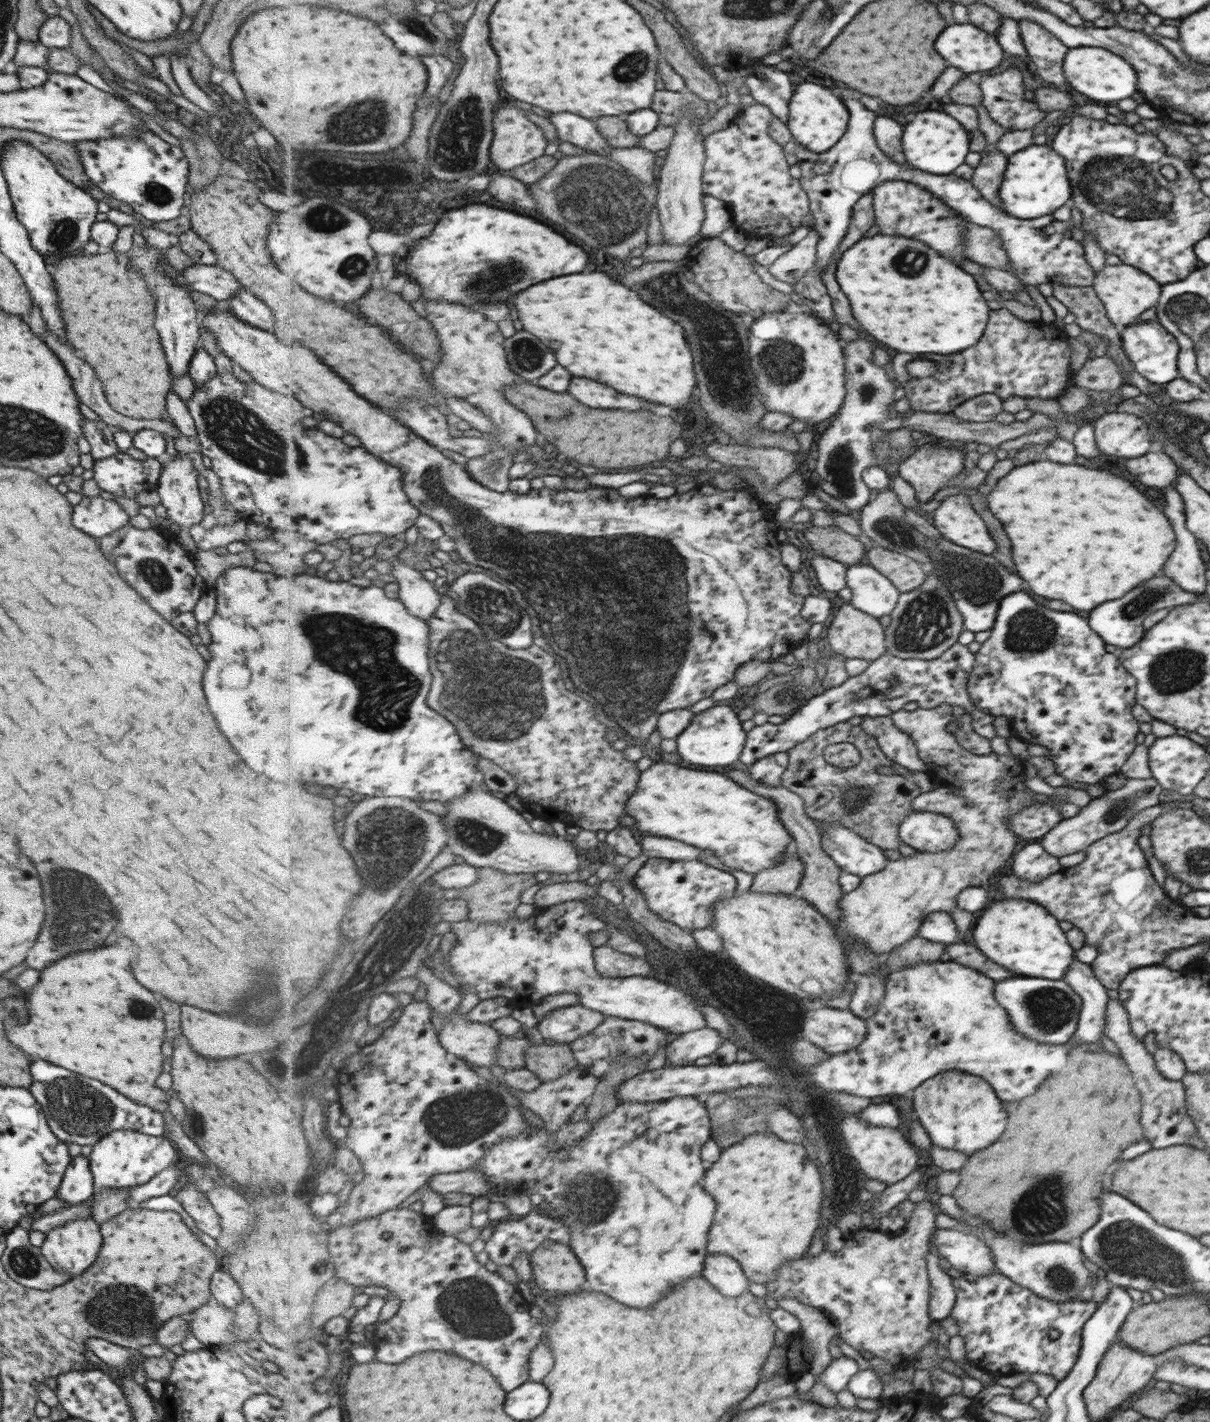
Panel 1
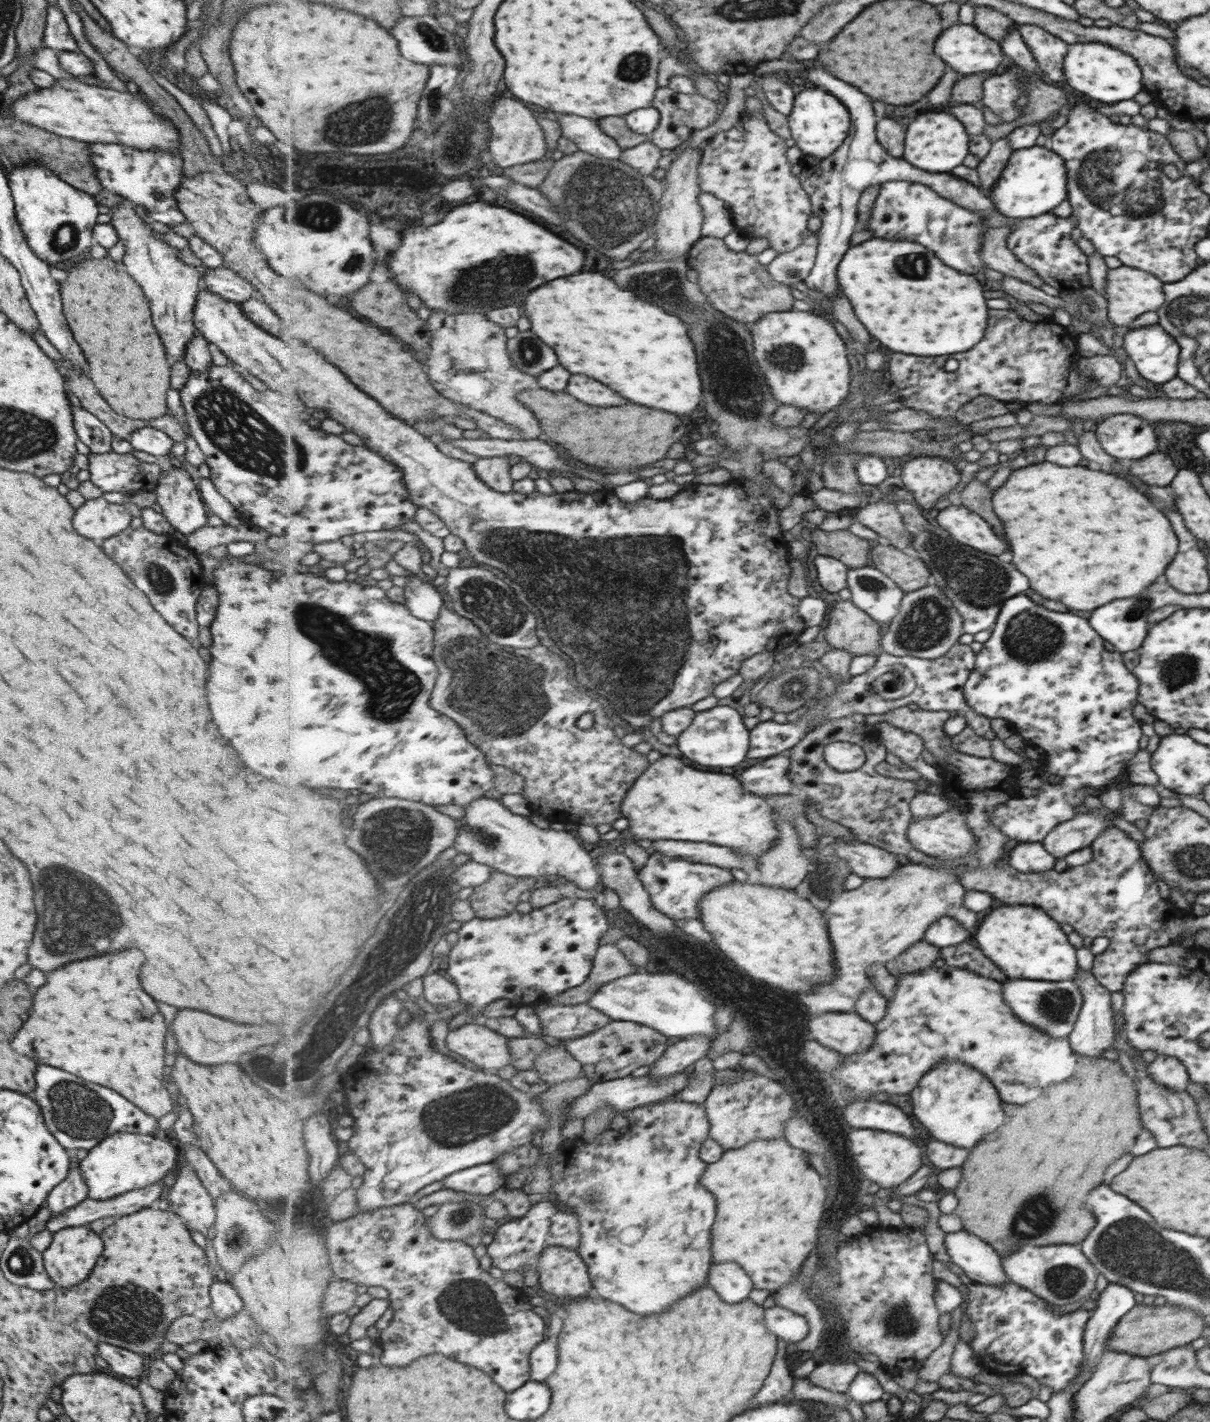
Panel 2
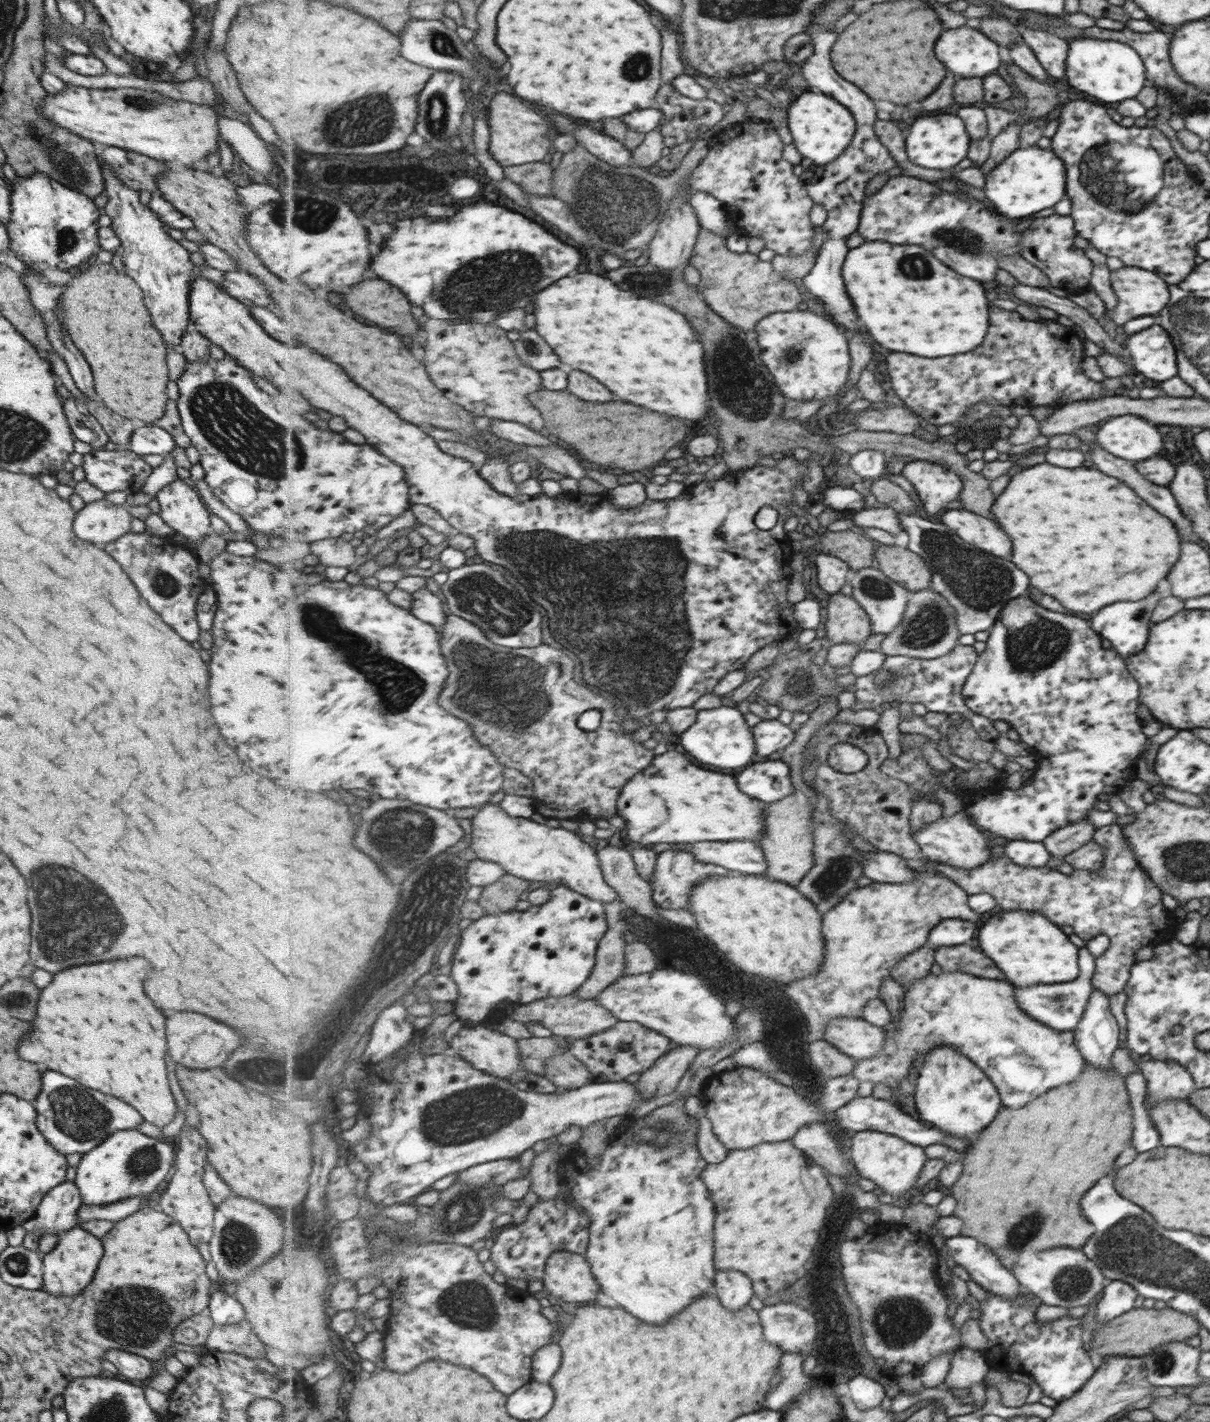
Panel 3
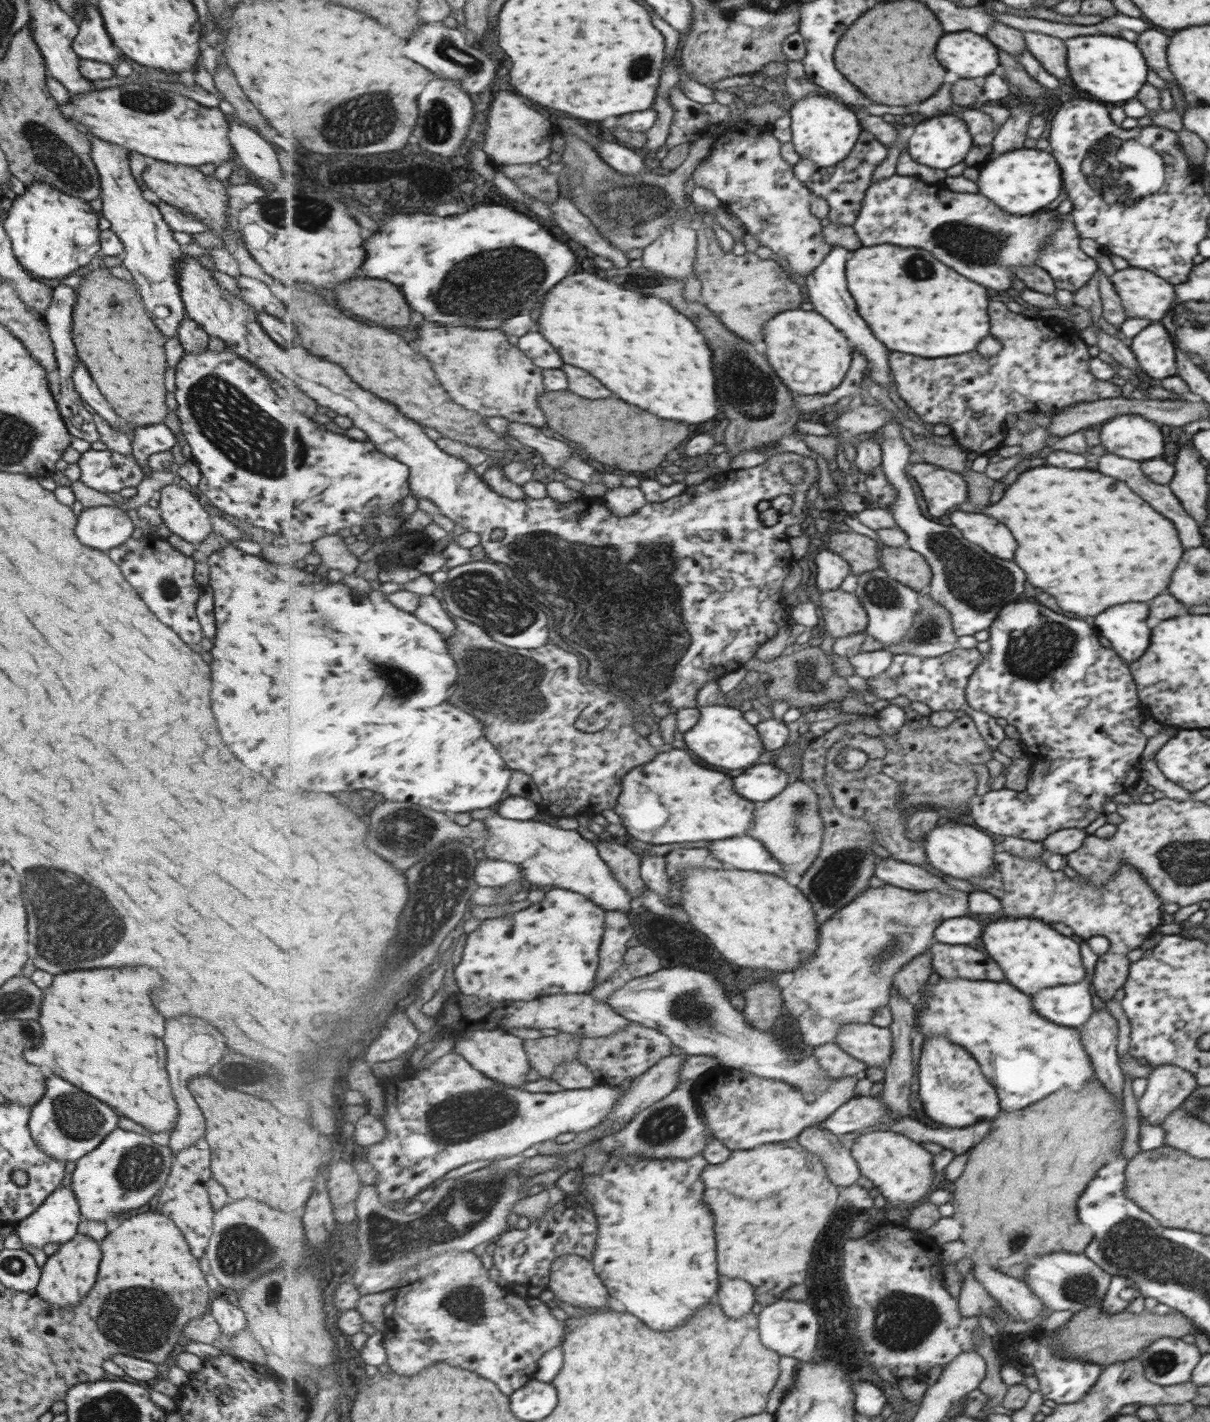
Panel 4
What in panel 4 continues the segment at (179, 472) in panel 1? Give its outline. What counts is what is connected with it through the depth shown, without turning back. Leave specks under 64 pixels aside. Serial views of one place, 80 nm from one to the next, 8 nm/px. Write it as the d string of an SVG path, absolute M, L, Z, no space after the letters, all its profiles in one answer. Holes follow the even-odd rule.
M175 484L163 486L157 494L157 501L162 523L185 542L197 546L212 532L210 514L187 490Z

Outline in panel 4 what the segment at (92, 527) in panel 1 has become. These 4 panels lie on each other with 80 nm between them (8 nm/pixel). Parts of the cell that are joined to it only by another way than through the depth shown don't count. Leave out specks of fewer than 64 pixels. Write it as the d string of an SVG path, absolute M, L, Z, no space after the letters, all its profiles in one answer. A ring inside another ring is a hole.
M114 505L83 507L74 526L81 544L103 552L119 547L131 537L133 528L125 511Z

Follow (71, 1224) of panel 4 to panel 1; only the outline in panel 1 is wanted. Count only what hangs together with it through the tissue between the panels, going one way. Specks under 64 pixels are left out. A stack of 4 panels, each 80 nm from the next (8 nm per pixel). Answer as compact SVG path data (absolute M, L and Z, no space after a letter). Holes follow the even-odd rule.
M78 1154L70 1159L58 1186L53 1197L60 1198L66 1204L73 1205L88 1200L93 1193L88 1158Z

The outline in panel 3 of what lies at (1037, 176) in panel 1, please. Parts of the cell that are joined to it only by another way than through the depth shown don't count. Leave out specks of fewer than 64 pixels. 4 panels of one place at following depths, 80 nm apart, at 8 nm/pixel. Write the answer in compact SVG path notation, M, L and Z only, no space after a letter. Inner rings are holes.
M1023 145L1009 154L1007 160L995 168L995 172L987 174L983 194L1003 216L1009 219L1030 218L1049 212L1055 202L1066 199L1065 180L1065 166L1053 151L1037 145Z

